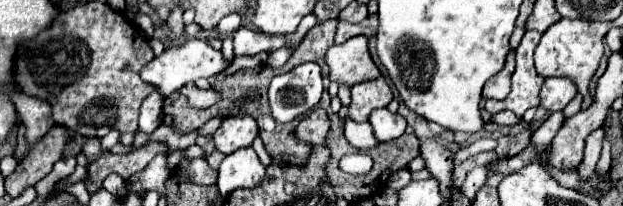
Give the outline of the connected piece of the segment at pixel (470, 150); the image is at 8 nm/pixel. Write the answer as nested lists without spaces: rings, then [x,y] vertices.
[[[483,137],[476,141],[475,143],[471,144],[468,147],[463,148],[461,150],[460,158],[458,159],[458,154],[453,158],[453,164],[454,166],[458,166],[461,164],[461,162],[465,161],[469,157],[474,156],[475,154],[478,154],[480,152],[494,150],[498,145],[498,140],[494,140],[489,137]]]

